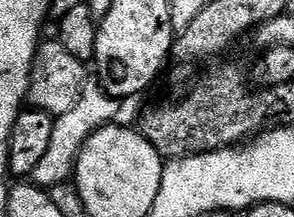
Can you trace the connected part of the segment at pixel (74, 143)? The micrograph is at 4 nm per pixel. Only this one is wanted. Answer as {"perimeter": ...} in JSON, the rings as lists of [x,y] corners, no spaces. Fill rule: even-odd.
{"perimeter":[[[89,80],[82,91],[82,99],[66,111],[66,115],[56,118],[54,131],[50,138],[50,147],[46,155],[35,165],[30,181],[43,190],[53,189],[58,183],[72,181],[76,172],[76,160],[90,135],[98,131],[104,125],[113,124],[117,120],[116,112],[120,109],[121,102],[112,97],[100,86],[99,80]]]}

